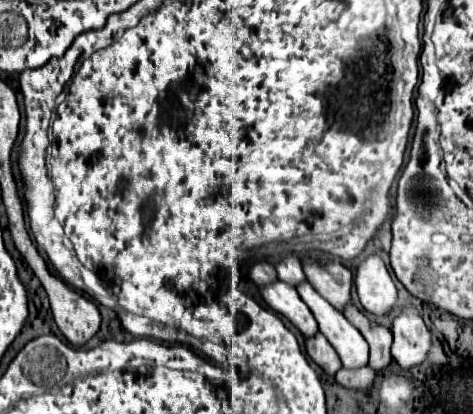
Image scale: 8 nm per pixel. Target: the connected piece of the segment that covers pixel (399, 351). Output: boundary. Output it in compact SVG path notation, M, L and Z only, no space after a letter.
M405 303L399 307L399 315L395 315L391 331L395 337L391 355L403 369L425 361L431 349L431 333L425 327L415 305Z

